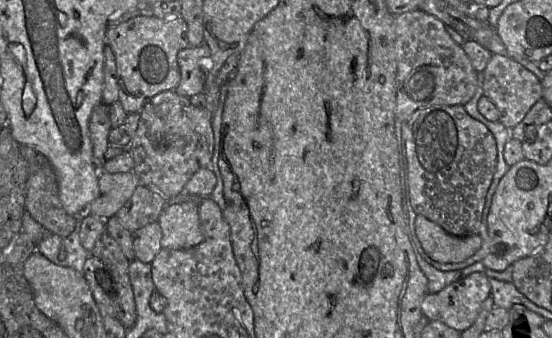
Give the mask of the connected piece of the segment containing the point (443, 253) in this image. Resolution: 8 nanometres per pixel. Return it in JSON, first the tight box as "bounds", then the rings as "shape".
{"bounds":[415,215,482,264],"shape":[[[422,215],[415,218],[415,234],[425,251],[441,264],[457,264],[474,256],[482,245],[479,235],[455,237]]]}

